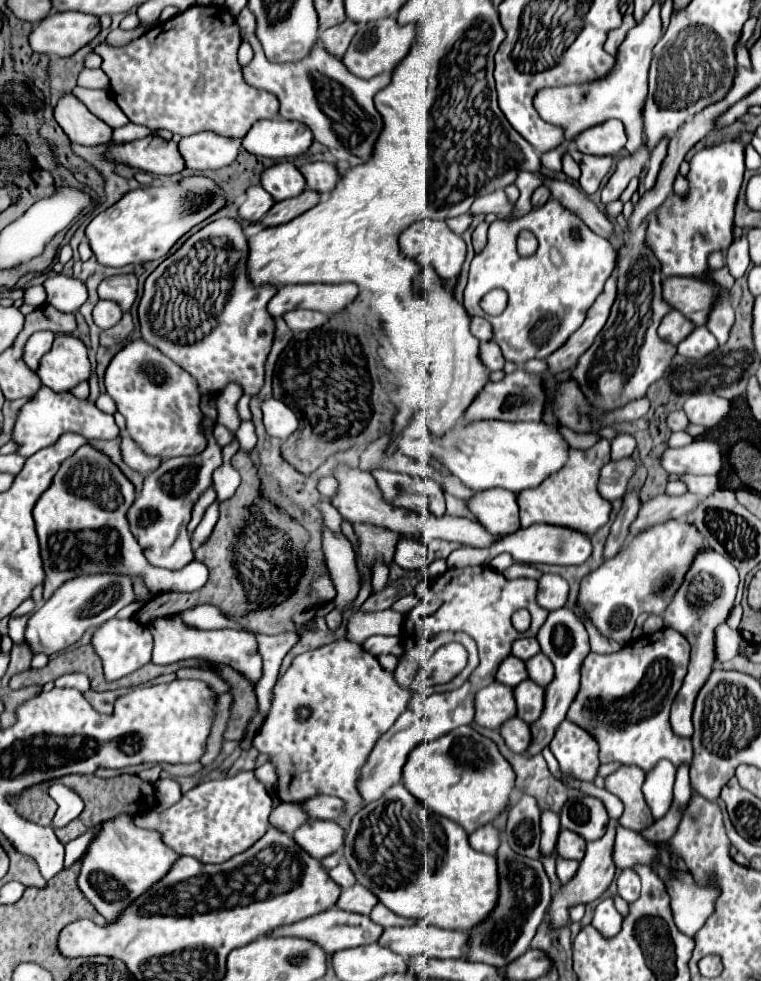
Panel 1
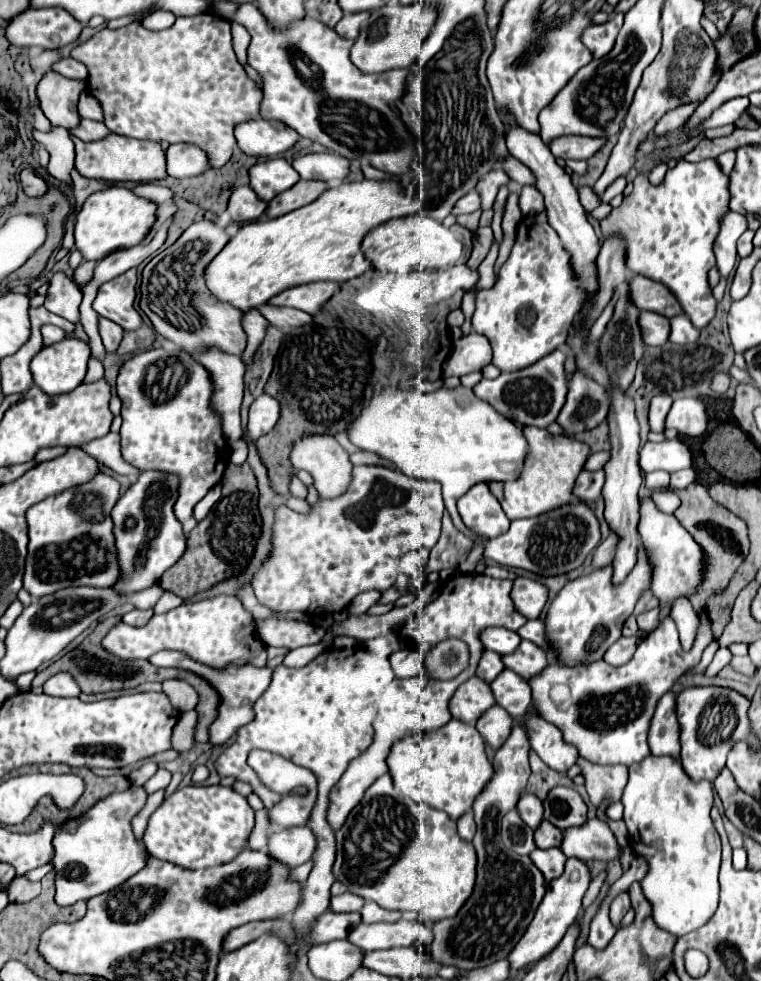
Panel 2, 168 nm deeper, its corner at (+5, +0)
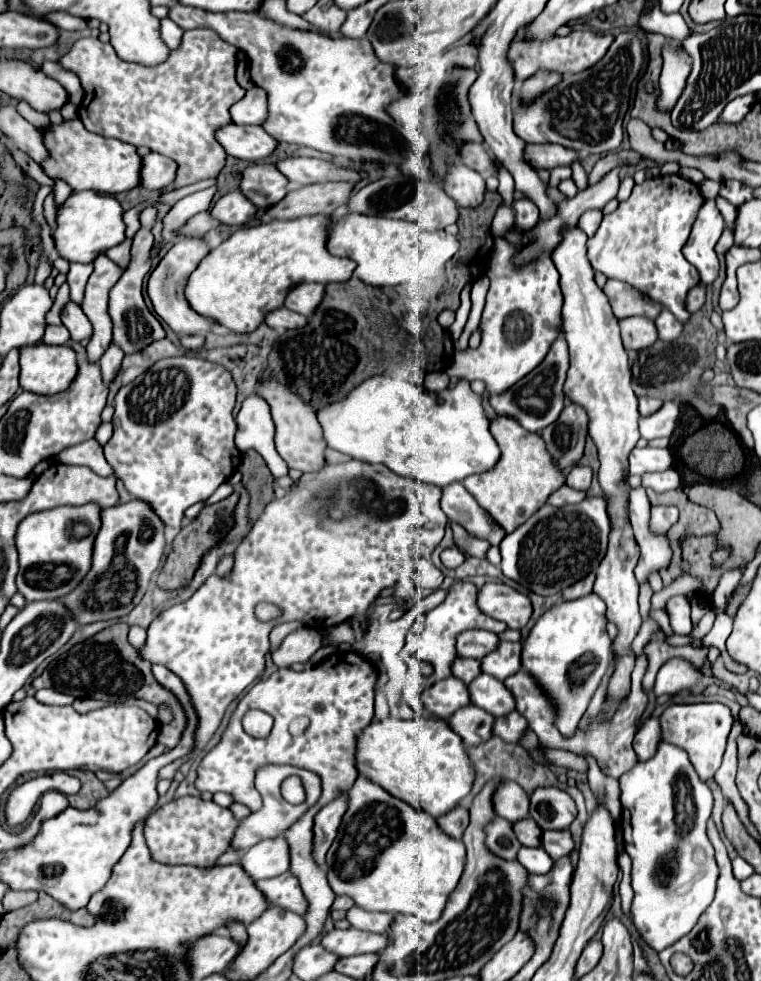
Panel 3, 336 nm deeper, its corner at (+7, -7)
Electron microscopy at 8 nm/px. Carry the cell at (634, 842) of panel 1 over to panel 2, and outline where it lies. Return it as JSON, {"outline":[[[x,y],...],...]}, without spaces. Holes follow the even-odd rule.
{"outline":[[[588,819],[580,827],[564,831],[562,847],[566,857],[578,857],[582,861],[598,859],[604,863],[616,861],[620,857],[620,845],[616,843],[614,833],[608,823],[602,819]]]}

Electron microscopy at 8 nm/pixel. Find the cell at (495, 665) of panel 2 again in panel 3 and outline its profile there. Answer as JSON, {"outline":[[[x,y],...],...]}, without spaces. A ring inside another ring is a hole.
{"outline":[[[454,658],[454,662],[452,662],[452,676],[462,680],[464,684],[470,684],[478,674],[480,674],[480,660]]]}

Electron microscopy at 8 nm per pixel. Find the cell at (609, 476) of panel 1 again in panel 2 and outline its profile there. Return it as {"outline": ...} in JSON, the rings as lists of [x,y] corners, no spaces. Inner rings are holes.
{"outline":[[[582,471],[574,485],[574,495],[578,499],[586,499],[590,503],[598,501],[602,497],[602,485],[604,485],[604,471]]]}

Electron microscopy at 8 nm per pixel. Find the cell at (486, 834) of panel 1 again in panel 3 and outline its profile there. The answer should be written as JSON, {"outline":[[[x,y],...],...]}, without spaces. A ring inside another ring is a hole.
{"outline":[[[458,804],[458,808],[450,810],[450,814],[442,814],[442,818],[438,818],[436,822],[448,836],[460,840],[468,826],[468,808],[462,808],[462,804]]]}

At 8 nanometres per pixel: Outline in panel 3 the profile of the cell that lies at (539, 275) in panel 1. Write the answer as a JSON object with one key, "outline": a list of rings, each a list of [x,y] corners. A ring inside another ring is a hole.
{"outline":[[[496,238],[488,268],[490,292],[480,322],[482,344],[476,350],[456,351],[448,368],[449,377],[482,380],[486,384],[486,394],[490,396],[506,392],[528,372],[532,372],[544,360],[550,344],[556,340],[562,328],[562,292],[552,258],[546,254],[516,270],[510,266],[510,258],[512,244],[504,238]]]}

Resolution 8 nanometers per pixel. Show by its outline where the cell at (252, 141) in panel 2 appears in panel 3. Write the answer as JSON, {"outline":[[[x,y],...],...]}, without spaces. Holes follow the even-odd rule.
{"outline":[[[238,124],[218,128],[216,140],[226,150],[226,154],[248,162],[264,160],[268,154],[274,152],[278,144],[270,134],[266,134],[262,126],[238,126]]]}

